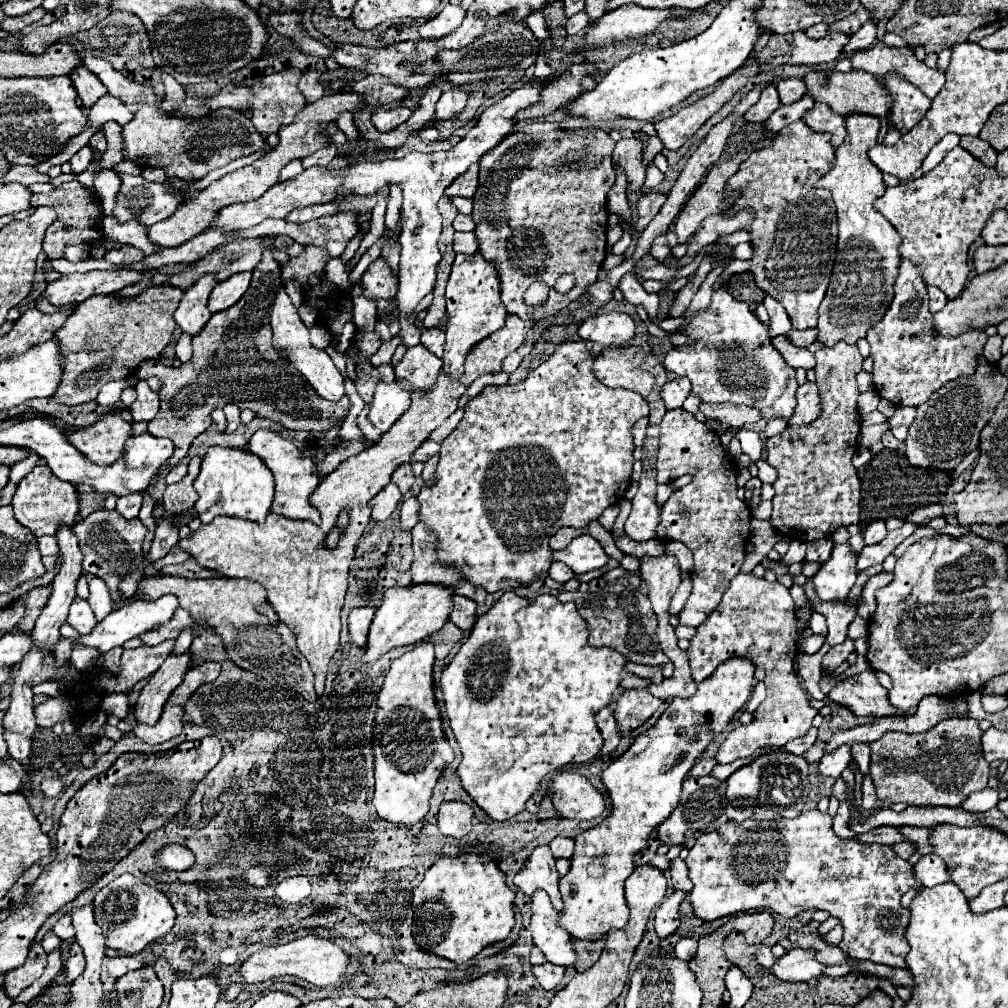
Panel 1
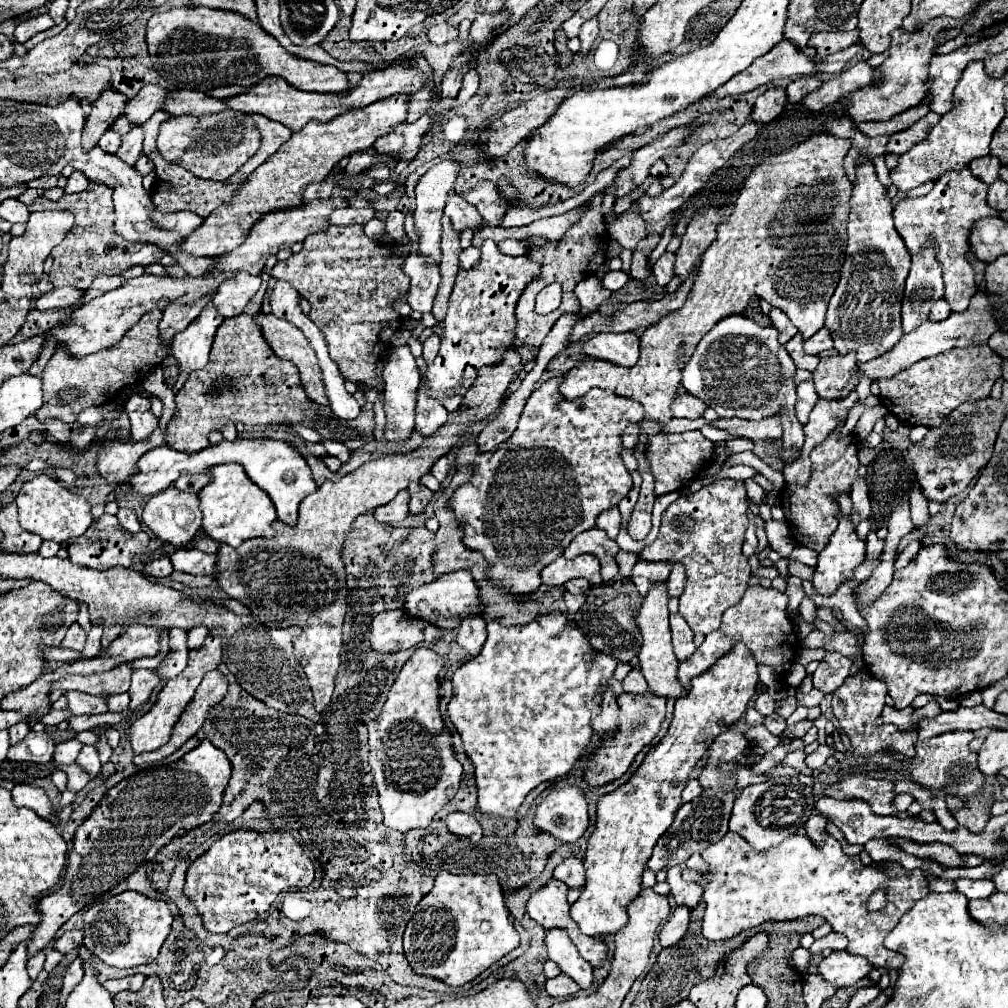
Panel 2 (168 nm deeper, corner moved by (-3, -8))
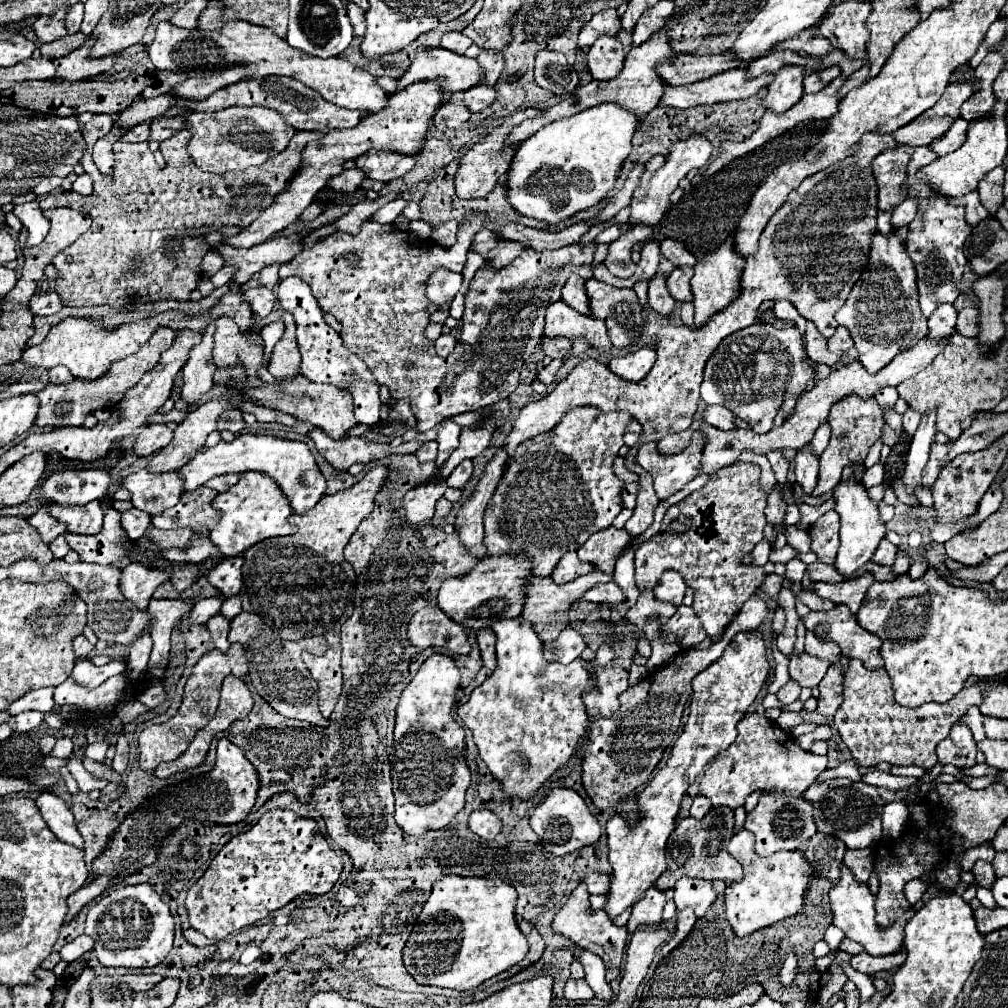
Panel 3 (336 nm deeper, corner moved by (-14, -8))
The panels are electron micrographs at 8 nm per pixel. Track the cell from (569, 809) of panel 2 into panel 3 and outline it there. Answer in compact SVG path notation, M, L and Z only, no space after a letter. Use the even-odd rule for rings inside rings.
M552 789L546 799L530 813L530 827L540 837L540 843L546 847L546 851L554 855L574 853L586 845L596 843L602 835L596 817L588 811L584 799L572 789Z

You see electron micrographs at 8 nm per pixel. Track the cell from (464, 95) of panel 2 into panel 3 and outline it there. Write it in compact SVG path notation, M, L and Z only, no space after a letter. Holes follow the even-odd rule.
M482 49L478 55L478 61L482 63L482 69L486 69L486 85L494 85L500 77L500 71L504 69L504 57L502 51L492 51L492 49Z

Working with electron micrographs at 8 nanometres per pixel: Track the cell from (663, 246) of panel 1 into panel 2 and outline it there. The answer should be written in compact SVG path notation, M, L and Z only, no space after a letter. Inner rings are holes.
M663 253L659 259L657 259L657 263L655 263L655 267L653 267L653 275L655 275L655 279L657 279L657 285L667 285L669 281L671 281L671 277L673 277L673 269L675 269L675 255L673 253Z

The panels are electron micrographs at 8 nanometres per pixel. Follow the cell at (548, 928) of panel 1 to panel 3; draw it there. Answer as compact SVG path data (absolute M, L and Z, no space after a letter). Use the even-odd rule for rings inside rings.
M582 951L580 955L580 961L586 969L586 983L592 987L592 991L596 993L596 999L602 999L602 1001L610 1001L612 999L612 989L610 985L606 983L604 979L604 965L602 965L602 959L594 957L590 951Z

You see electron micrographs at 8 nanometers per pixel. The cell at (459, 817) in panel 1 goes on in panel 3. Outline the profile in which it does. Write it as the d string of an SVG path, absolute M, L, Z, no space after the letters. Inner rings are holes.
M480 809L470 815L470 831L482 839L496 839L496 835L502 831L502 821L492 811Z

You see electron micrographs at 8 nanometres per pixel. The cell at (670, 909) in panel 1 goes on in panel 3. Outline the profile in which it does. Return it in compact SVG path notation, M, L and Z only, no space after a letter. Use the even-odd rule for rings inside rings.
M682 909L678 911L678 917L676 917L676 931L670 935L670 939L666 941L666 945L662 945L662 953L668 955L674 947L678 947L682 943L682 939L690 933L690 929L694 927L696 923L696 915L692 909Z

